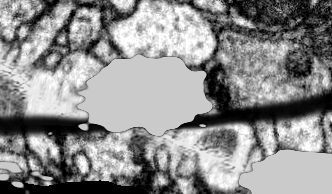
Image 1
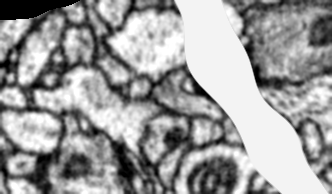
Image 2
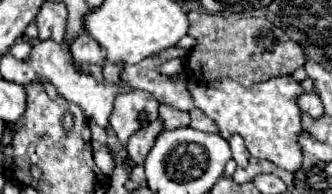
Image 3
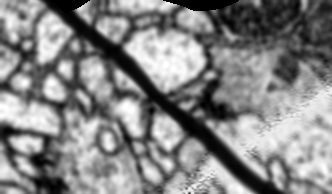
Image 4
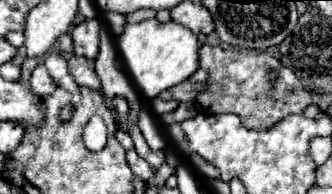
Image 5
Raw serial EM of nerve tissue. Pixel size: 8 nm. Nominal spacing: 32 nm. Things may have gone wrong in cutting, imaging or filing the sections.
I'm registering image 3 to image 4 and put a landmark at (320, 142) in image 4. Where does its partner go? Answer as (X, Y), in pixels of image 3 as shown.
(280, 125)

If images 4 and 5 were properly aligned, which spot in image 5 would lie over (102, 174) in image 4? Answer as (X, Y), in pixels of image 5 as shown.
(82, 170)

